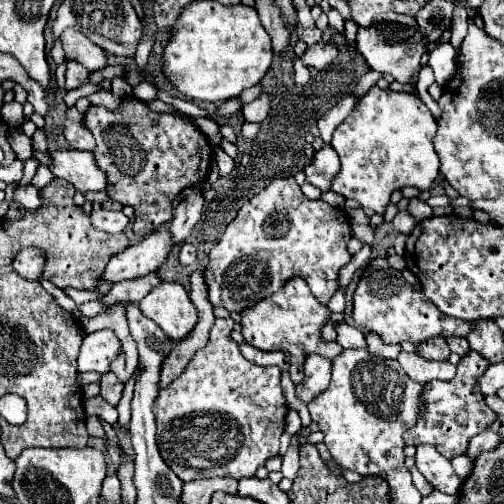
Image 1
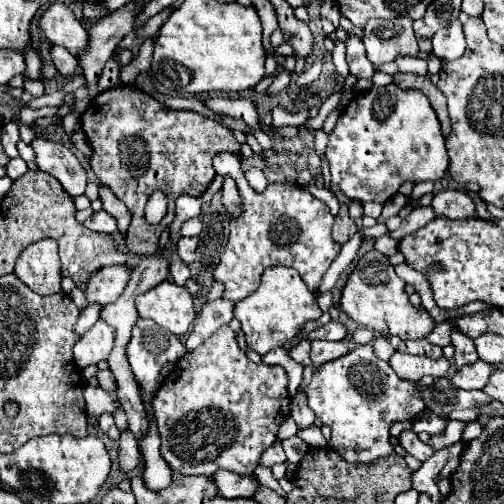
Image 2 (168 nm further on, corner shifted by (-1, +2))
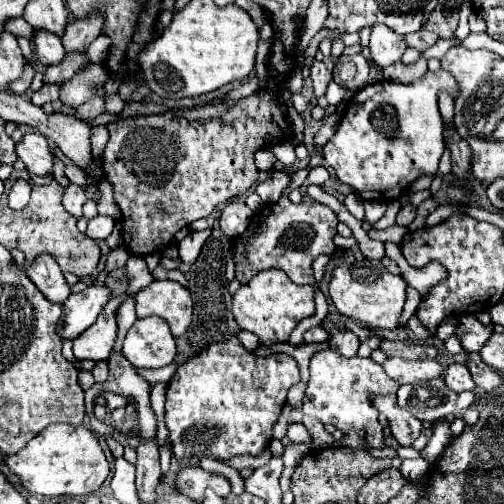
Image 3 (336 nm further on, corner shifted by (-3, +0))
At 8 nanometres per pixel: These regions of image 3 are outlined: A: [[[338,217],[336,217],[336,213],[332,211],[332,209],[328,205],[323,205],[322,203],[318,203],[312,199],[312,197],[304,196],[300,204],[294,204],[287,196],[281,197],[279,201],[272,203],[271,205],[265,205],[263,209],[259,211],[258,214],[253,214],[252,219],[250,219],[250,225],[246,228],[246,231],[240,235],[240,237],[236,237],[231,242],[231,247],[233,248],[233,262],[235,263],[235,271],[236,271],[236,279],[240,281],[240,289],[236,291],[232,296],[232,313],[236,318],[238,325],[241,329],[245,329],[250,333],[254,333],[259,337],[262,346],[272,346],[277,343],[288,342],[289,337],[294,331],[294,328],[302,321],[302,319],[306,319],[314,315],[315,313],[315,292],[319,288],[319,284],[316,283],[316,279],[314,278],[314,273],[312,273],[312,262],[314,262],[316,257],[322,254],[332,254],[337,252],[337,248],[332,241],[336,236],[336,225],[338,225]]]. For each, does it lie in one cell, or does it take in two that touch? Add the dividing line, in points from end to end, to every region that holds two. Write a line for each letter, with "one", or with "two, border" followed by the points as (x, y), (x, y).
A: two, border (315, 283), (309, 285), (298, 284), (275, 267), (260, 270), (241, 284)

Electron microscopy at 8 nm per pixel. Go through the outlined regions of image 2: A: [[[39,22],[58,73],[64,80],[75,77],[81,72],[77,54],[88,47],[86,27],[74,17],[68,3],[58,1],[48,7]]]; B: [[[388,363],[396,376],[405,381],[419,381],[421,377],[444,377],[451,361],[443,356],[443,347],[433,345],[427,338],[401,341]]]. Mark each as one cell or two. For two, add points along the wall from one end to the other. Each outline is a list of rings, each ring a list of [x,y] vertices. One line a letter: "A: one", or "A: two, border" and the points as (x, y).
A: two, border (50, 46), (53, 44), (63, 46), (76, 56)
B: two, border (397, 350), (429, 358), (443, 356)

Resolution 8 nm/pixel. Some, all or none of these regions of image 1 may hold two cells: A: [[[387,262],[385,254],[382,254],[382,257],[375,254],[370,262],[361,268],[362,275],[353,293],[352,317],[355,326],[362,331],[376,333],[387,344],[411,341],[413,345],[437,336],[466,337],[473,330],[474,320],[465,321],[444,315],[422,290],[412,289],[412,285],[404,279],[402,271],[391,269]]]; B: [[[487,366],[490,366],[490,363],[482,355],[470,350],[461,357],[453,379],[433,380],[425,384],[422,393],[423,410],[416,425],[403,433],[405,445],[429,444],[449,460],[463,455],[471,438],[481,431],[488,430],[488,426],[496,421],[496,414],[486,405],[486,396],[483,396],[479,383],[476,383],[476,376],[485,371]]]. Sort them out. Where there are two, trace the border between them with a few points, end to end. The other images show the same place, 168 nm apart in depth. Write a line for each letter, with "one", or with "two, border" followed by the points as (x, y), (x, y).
A: one
B: one

